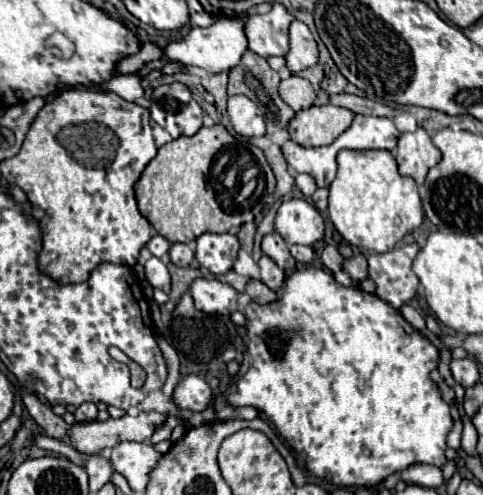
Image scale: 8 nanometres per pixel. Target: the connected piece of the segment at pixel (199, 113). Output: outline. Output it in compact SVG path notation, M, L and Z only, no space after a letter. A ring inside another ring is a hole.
M181 82L157 86L151 102L151 118L173 138L193 136L203 126L203 110Z

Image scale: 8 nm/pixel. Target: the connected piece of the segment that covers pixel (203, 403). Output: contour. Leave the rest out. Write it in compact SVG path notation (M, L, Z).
M187 374L177 382L171 400L179 410L199 412L205 410L209 404L213 404L213 390L199 376Z

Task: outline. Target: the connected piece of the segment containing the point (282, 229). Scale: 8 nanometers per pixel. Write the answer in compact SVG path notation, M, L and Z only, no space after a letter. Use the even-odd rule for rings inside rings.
M303 198L285 200L277 210L275 230L289 244L313 246L323 238L323 226L321 214Z

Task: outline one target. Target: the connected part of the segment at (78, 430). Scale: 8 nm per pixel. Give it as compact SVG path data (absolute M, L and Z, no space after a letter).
M141 412L139 416L123 416L119 420L109 418L107 422L83 422L73 424L69 430L69 442L85 454L95 454L101 448L113 448L123 440L145 442L153 436L153 432L163 426L167 414L159 412Z

